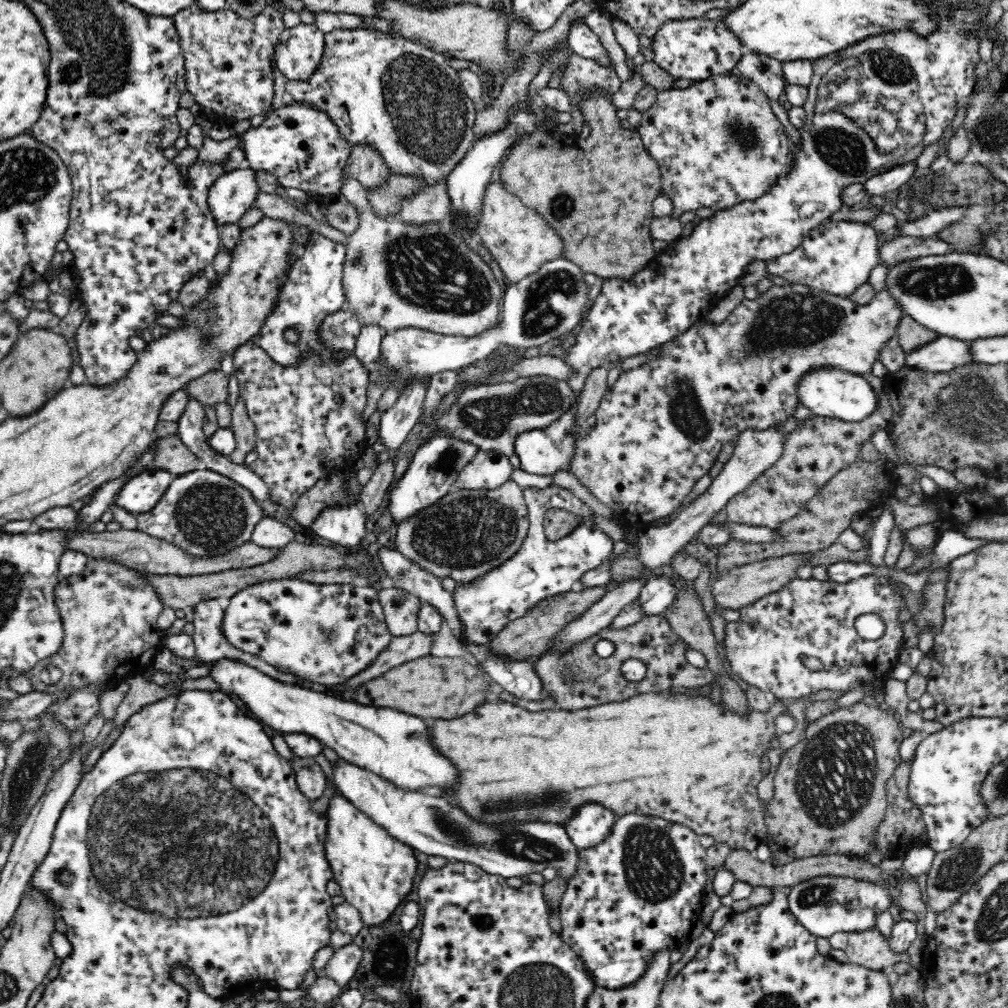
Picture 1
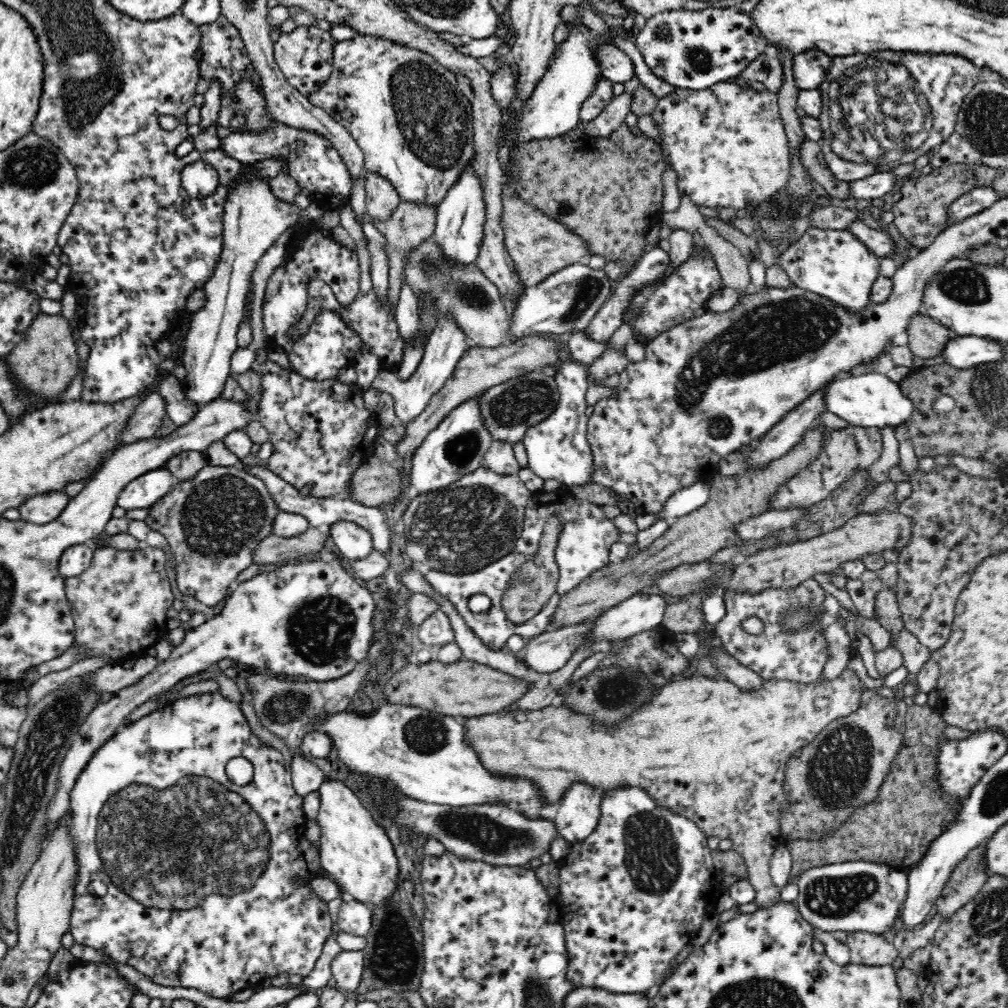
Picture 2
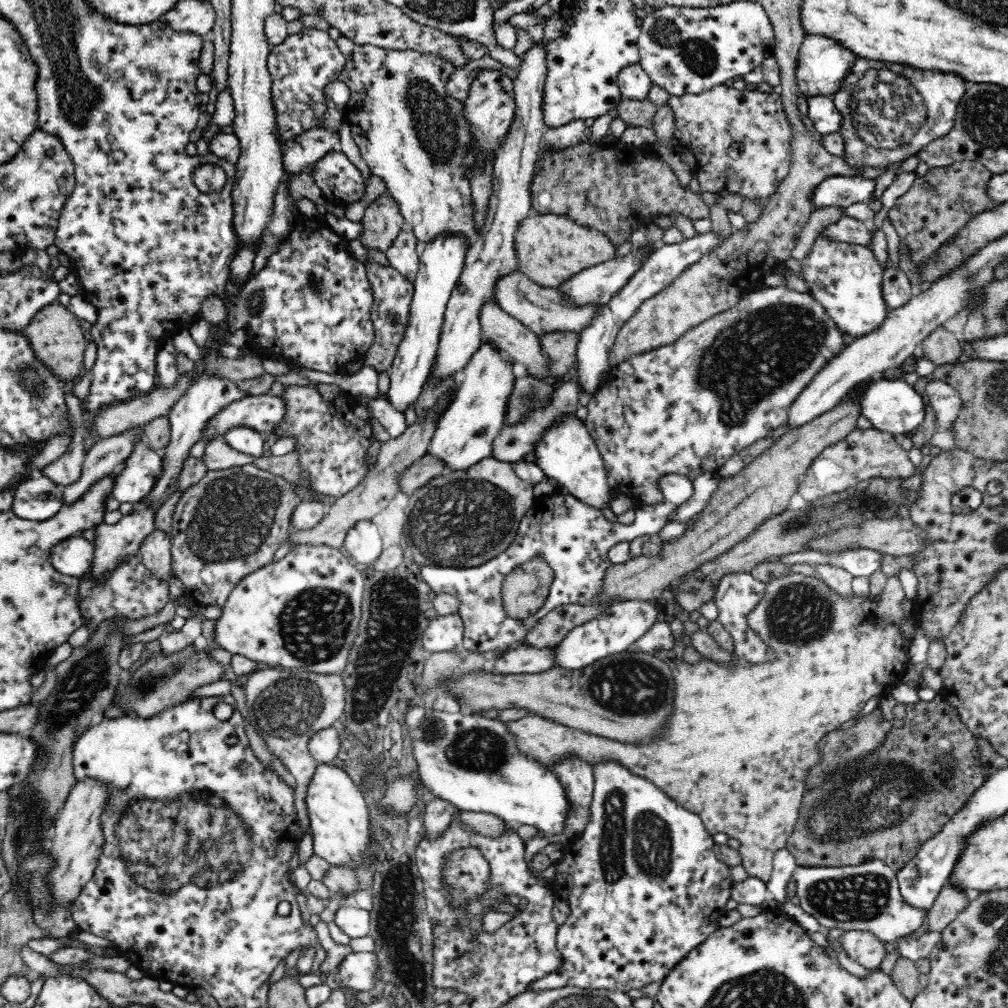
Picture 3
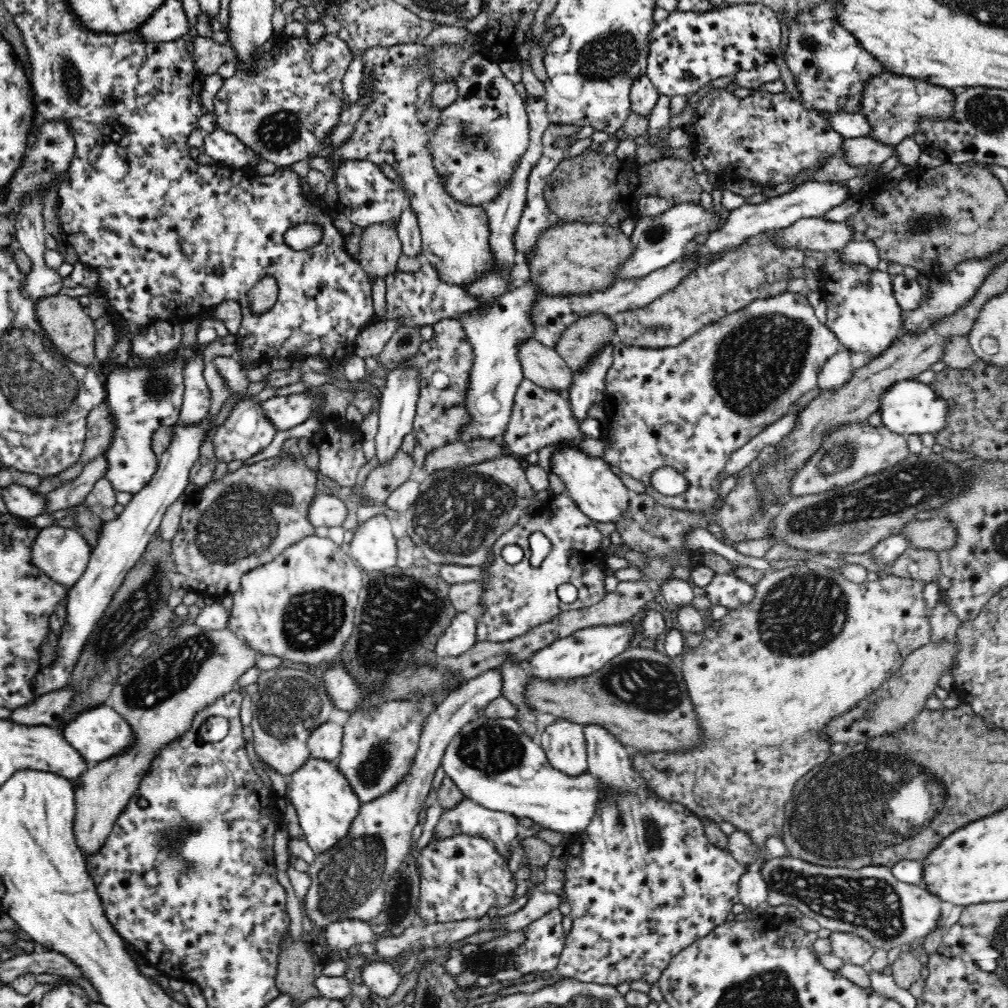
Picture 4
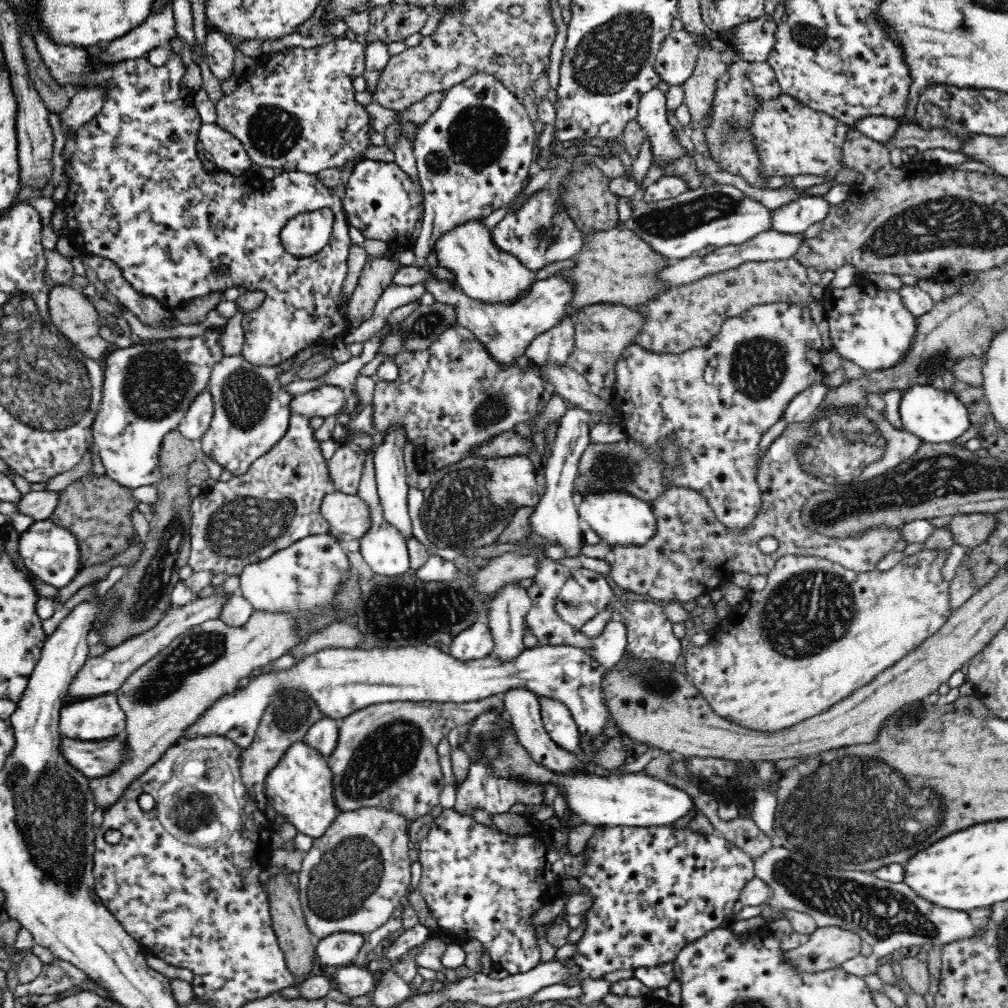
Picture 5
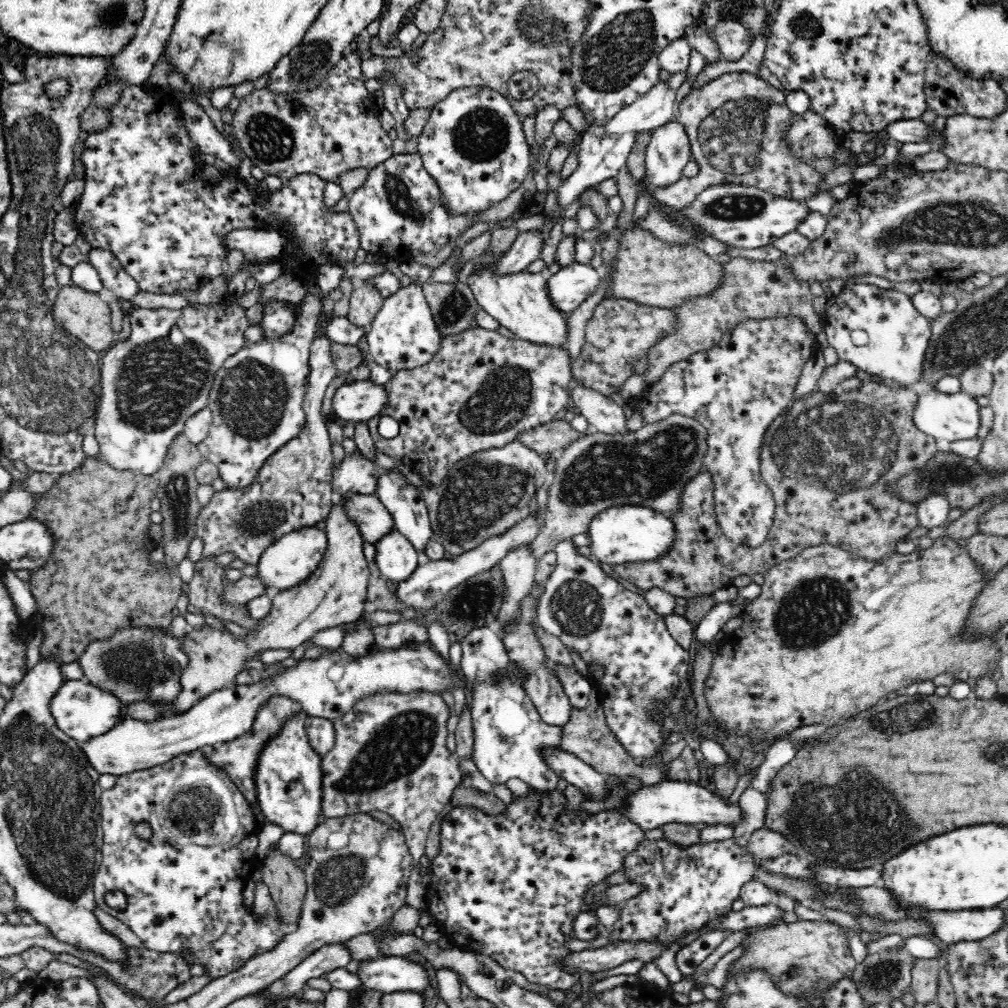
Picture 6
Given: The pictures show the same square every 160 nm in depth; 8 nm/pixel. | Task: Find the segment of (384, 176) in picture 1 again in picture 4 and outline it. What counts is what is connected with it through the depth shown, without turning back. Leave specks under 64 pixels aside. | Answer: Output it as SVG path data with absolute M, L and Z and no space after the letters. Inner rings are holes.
M377 223L362 228L362 231L358 257L362 268L370 277L378 278L396 272L396 262L402 254L397 227L388 223Z

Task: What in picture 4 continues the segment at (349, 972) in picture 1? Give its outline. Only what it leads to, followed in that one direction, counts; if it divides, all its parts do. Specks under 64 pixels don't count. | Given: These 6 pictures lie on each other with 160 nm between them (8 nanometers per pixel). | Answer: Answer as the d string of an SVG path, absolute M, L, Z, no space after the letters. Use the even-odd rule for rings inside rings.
M366 960L358 969L363 984L378 996L388 998L400 984L400 976L386 961Z

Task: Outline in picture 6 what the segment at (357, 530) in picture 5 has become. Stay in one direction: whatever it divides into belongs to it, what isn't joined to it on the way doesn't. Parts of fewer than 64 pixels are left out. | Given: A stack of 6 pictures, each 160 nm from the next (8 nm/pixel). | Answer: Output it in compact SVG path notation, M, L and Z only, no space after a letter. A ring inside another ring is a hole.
M351 494L341 498L346 517L358 527L362 539L373 544L395 528L392 515L375 494Z

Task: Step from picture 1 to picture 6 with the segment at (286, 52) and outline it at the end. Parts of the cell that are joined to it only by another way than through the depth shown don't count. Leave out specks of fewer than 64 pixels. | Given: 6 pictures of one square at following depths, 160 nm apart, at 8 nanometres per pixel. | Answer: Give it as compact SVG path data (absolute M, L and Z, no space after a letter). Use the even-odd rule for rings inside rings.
M346 50L336 64L320 78L318 84L302 90L276 92L267 86L253 89L240 98L240 103L232 111L231 134L238 139L246 156L264 173L283 180L294 176L312 174L326 181L335 181L344 172L353 168L372 169L382 164L392 154L392 140L386 135L377 118L382 109L377 105L364 85L366 79L361 69L360 51Z

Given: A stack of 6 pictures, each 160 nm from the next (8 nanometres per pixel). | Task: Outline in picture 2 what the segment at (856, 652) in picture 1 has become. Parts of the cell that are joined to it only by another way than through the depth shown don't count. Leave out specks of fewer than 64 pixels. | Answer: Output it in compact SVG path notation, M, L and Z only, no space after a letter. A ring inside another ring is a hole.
M864 570L858 578L847 579L844 589L858 610L861 617L873 618L876 616L876 595L884 588L878 571ZM810 578L792 588L769 588L755 595L748 593L723 593L726 614L714 625L722 647L741 667L760 675L764 682L784 680L793 684L811 684L820 680L824 665L832 650L824 636L827 618L823 602L826 592L818 581ZM798 611L808 613L810 620L798 628L787 628L783 620ZM820 611L820 614L817 612ZM758 616L764 621L764 631L758 635L742 629L742 620Z

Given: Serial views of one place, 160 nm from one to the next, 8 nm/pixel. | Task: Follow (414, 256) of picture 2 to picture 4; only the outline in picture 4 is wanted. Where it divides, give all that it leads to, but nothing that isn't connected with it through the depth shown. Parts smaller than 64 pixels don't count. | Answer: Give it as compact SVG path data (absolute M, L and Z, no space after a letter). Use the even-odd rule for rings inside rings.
M533 336L518 344L518 360L525 379L542 388L566 390L572 386L572 369L554 347L546 346Z

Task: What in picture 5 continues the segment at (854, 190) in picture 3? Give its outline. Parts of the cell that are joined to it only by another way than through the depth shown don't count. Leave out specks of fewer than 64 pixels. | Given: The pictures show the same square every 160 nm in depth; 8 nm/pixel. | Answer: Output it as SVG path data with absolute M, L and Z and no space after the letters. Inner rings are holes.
M825 195L801 196L799 200L780 206L771 212L770 229L786 234L805 232L807 228L823 221L831 205Z

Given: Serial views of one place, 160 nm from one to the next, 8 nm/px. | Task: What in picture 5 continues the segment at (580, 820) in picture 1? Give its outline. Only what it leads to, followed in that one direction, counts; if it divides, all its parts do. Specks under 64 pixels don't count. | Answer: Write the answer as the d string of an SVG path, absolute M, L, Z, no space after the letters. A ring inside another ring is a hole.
M540 697L543 726L556 746L574 755L582 754L581 733L572 712L561 701Z

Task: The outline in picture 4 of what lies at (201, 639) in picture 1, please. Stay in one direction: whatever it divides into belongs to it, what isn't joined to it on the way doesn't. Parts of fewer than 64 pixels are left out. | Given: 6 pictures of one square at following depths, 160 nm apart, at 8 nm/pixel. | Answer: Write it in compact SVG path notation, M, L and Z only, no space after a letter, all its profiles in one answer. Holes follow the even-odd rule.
M286 444L279 457L242 465L233 472L227 471L222 478L214 479L186 494L179 530L170 542L170 547L174 572L186 577L185 588L188 591L219 602L237 591L243 574L272 562L283 550L300 542L305 536L314 534L314 527L308 521L307 512L308 506L317 495L318 472L309 470L304 458L299 457L299 453L292 452L291 447L295 448L294 445Z

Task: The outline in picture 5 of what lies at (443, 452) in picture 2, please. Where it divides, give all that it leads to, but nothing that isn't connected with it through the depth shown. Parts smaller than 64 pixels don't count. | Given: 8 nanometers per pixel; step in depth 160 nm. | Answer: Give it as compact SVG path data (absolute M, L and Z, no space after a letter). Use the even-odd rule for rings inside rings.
M411 264L408 266L402 265L396 271L393 278L393 284L402 286L412 286L420 283L426 292L430 292L433 296L433 300L449 304L451 308L455 309L456 312L456 324L468 329L472 334L483 343L486 351L490 353L492 359L496 363L500 363L504 369L511 367L512 365L521 364L524 360L524 354L528 348L528 345L534 340L539 334L546 332L547 330L553 329L553 327L565 316L565 313L570 310L568 300L572 298L572 285L568 281L564 281L562 277L550 276L547 279L534 280L532 286L520 294L516 300L510 300L508 304L505 302L488 304L480 300L470 298L466 293L462 293L460 288L448 280L440 279L435 277L428 267L417 266Z

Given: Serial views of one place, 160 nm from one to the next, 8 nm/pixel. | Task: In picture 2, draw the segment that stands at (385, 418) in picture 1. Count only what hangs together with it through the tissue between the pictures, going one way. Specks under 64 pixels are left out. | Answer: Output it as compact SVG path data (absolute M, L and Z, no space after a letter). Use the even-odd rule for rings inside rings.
M439 318L430 332L424 350L422 352L422 360L418 362L418 366L408 378L408 380L400 380L396 371L388 373L388 371L381 371L381 373L373 380L371 386L375 386L383 392L389 392L394 399L394 412L400 424L405 426L414 417L422 414L422 411L428 406L430 399L446 384L446 381L452 376L460 356L470 347L468 339L464 337L462 329L455 326L451 320L447 318Z

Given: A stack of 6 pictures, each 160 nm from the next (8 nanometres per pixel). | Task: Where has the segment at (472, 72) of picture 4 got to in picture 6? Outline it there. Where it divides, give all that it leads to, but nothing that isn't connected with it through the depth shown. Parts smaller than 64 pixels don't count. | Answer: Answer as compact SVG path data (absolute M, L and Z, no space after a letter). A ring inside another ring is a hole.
M464 86L464 88L456 88L452 92L449 92L448 96L444 97L444 100L440 100L438 104L433 106L432 112L424 128L422 128L422 132L419 132L418 136L416 136L416 153L420 155L424 169L427 170L430 177L436 182L440 190L443 207L451 216L468 216L468 214L473 214L474 216L475 214L485 212L494 207L495 204L504 201L510 193L514 192L524 182L526 176L531 172L531 151L530 144L526 142L526 134L524 133L524 129L522 129L522 123L523 118L516 114L515 109L511 105L510 98L489 86ZM418 277L413 278L408 285L386 297L383 303L365 336L369 344L368 356L391 372L426 364L430 356L438 352L444 336L434 323L423 283Z

